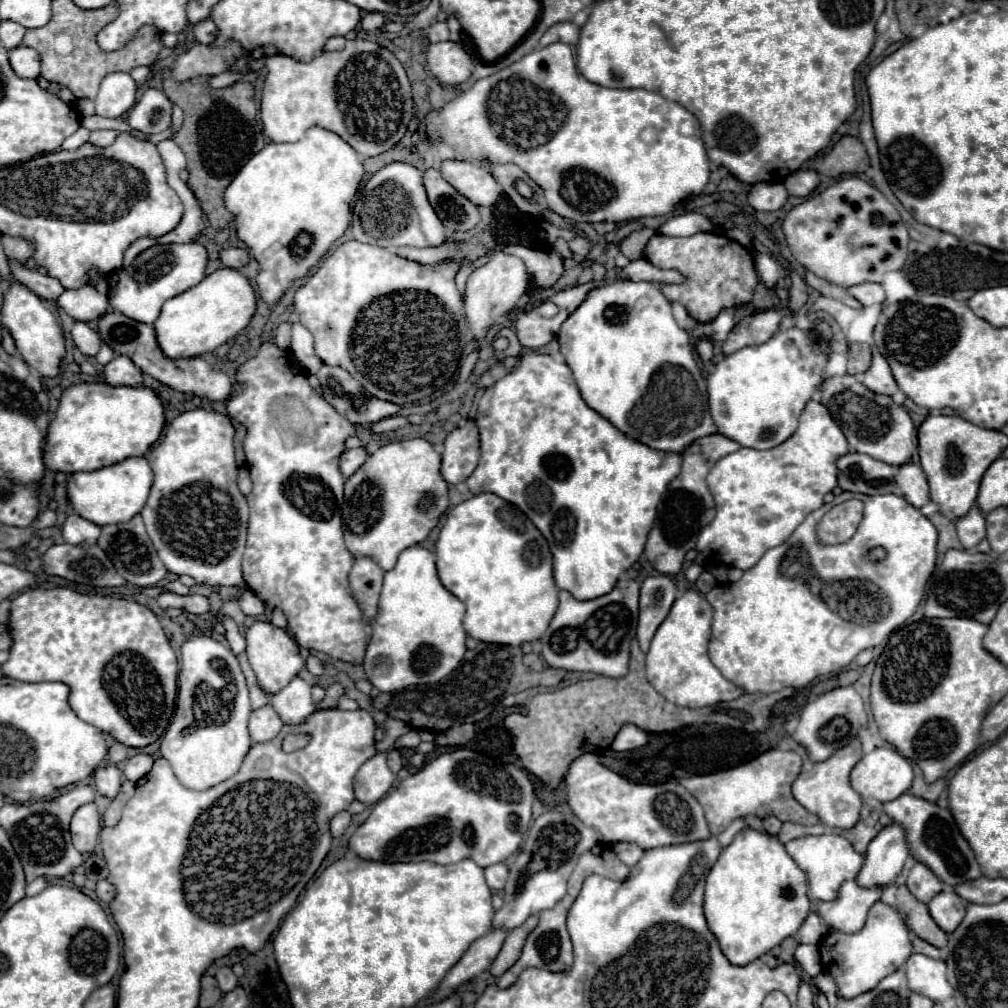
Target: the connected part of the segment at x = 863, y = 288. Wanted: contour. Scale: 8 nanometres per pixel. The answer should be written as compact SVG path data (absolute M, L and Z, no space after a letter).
M863 283L863 285L853 285L849 287L849 293L861 303L861 305L875 305L885 301L885 291L877 283Z

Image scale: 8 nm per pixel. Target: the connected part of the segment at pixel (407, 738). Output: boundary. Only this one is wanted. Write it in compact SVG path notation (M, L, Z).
M413 729L409 733L405 733L405 735L401 735L401 737L395 739L395 745L403 745L403 747L415 747L419 743L421 743L421 739L419 739L417 731L413 731Z

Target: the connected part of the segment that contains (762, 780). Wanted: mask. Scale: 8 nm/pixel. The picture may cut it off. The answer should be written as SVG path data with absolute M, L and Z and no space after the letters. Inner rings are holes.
M771 749L745 765L711 775L695 775L681 779L681 785L703 805L711 833L721 833L723 829L729 827L731 821L747 813L755 813L759 817L775 815L783 823L791 821L801 825L817 825L819 817L807 813L807 809L799 805L791 795L791 785L797 779L799 771L801 771L801 757L797 753L793 751L783 753L779 749ZM777 791L779 791L779 809L777 809Z

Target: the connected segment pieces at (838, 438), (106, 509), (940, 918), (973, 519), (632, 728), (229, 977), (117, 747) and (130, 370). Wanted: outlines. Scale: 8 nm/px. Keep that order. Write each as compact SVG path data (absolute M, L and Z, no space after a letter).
M809 401L799 417L799 429L785 443L767 451L741 447L739 451L719 459L707 475L707 487L715 499L717 515L699 533L697 551L709 561L715 560L728 567L749 569L755 565L755 561L759 561L767 549L781 545L809 513L823 505L823 497L837 485L837 459L843 453L849 453L843 431L821 403Z
M129 457L127 461L89 471L89 473L73 473L67 479L67 499L73 505L73 511L103 527L103 525L115 525L115 523L127 523L131 521L137 513L141 513L149 489L153 483L153 471L147 463L145 457Z
M941 891L929 903L931 917L947 933L953 933L959 927L959 923L965 917L965 911L967 903L955 891Z
M973 507L957 521L957 537L965 549L973 549L985 537L985 515L979 507Z
M623 725L621 731L617 733L611 749L613 751L633 751L633 749L641 749L647 745L647 733L643 729L639 729L637 725Z
M221 967L221 969L217 971L215 979L217 979L219 989L221 989L223 993L229 993L229 991L233 991L233 989L237 987L237 977L235 977L235 973L233 973L229 967Z
M115 743L111 749L109 749L109 761L111 763L121 763L127 759L127 747L121 745L121 743Z
M115 357L111 363L105 365L103 369L103 375L105 375L105 383L107 385L131 385L131 387L137 387L141 385L143 377L141 377L141 371L133 365L133 361L129 357Z

